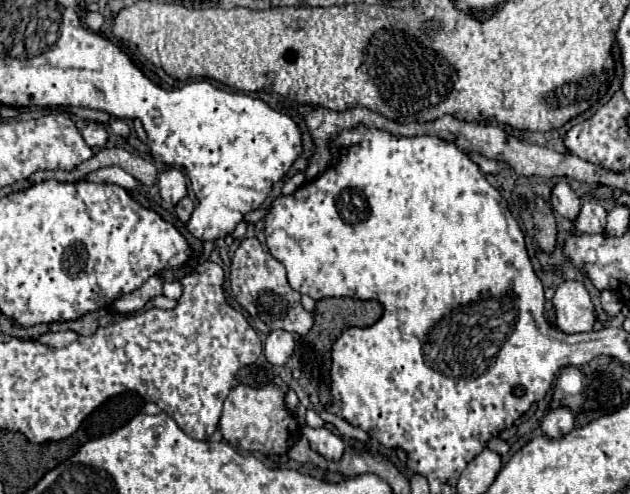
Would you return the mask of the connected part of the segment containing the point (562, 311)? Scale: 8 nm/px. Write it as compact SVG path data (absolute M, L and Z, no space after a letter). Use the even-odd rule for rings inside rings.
M563 281L555 291L553 305L557 313L557 329L563 333L573 335L593 329L593 303L581 281Z

